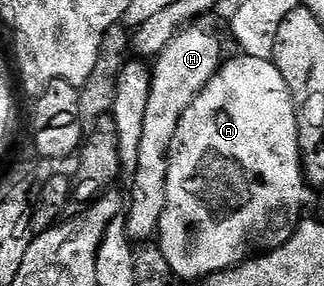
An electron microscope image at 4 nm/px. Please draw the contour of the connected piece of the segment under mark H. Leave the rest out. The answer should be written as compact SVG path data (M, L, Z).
M194 22L182 28L153 61L152 94L148 94L148 111L144 114L140 162L136 162L136 174L131 183L134 185L130 188L130 196L128 192L128 213L124 218L126 234L131 241L150 242L155 239L168 198L168 158L176 126L180 126L184 110L192 106L192 102L223 63L221 38L212 29L205 28L202 22Z

